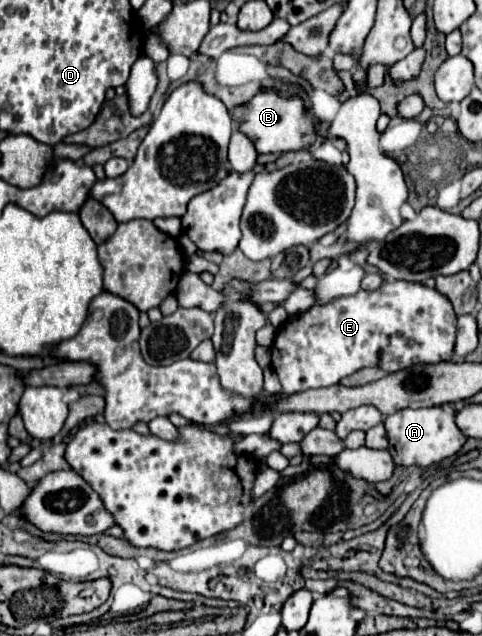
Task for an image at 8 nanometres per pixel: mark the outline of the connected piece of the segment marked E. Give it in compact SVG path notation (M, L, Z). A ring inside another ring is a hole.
M408 280L384 282L374 292L360 290L352 296L340 296L328 304L316 304L298 318L294 316L284 322L284 328L280 326L272 344L272 368L282 382L282 390L292 394L308 388L334 386L344 376L368 366L380 366L386 374L392 374L412 364L448 362L454 356L456 344L456 322L452 318L458 318L452 302L436 288Z

